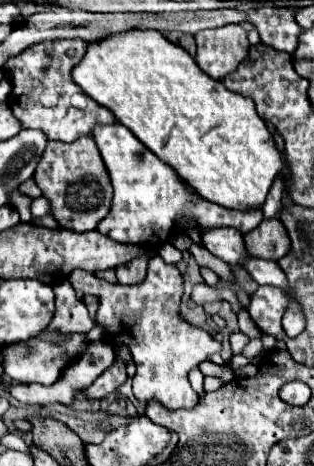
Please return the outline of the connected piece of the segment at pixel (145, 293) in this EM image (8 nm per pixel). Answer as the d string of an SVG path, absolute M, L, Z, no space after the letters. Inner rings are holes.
M159 255L151 257L147 263L147 277L141 285L111 285L82 269L71 272L68 281L76 291L99 298L95 323L105 329L105 343L131 351L131 361L137 367L132 389L142 405L151 400L161 401L167 409L191 409L197 405L199 397L187 381L187 373L209 355L219 353L221 343L181 317L179 303L183 295L183 277L175 265L167 265Z

